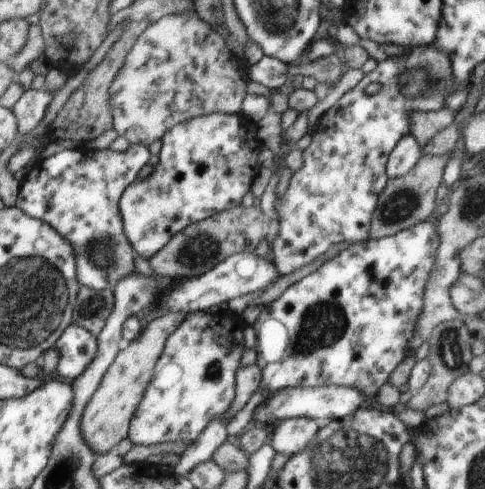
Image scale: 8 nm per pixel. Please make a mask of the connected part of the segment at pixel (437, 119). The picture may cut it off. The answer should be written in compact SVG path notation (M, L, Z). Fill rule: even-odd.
M443 107L437 111L425 112L425 110L421 110L421 112L415 112L415 114L411 114L409 132L417 139L421 149L423 149L431 142L431 138L435 134L447 128L455 120L455 117L462 109L449 110L449 108Z

